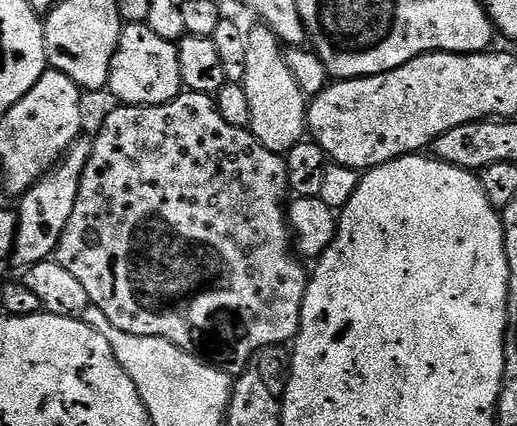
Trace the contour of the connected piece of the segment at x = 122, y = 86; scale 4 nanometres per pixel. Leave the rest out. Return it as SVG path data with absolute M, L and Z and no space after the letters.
M148 23L124 24L120 29L118 50L114 50L107 91L113 92L120 99L117 101L121 105L149 108L159 104L169 104L180 96L183 88L176 44L154 34Z

